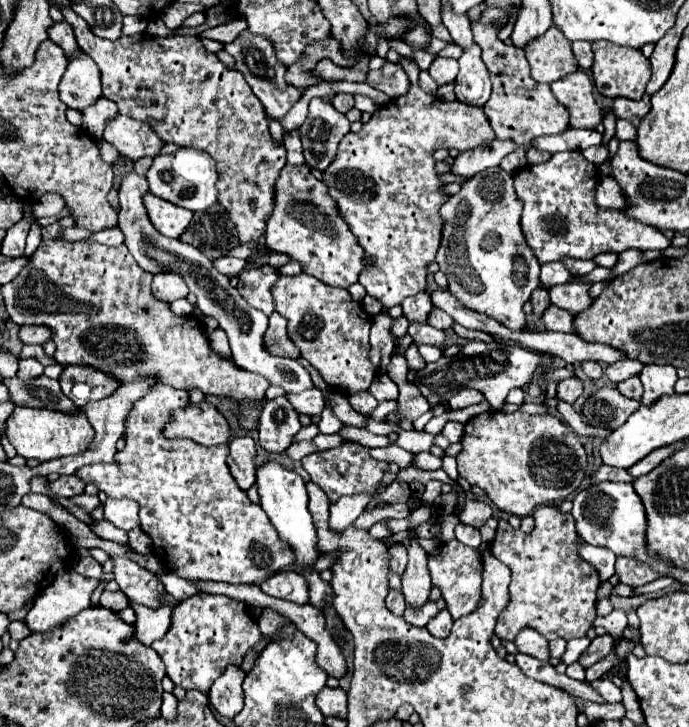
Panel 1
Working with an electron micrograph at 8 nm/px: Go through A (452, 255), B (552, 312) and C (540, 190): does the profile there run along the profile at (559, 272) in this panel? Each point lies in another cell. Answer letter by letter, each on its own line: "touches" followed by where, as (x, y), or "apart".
A: touches (539, 275)
B: apart
C: touches (550, 261)

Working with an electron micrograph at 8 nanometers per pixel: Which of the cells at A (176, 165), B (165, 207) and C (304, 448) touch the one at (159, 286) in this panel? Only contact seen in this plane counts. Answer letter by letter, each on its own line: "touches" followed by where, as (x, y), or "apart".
A: apart
B: apart
C: apart

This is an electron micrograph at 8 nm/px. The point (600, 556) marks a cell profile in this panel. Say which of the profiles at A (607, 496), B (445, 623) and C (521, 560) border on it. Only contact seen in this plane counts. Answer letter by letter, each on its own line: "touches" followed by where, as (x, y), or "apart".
A: touches (603, 547)
B: apart
C: touches (589, 562)

